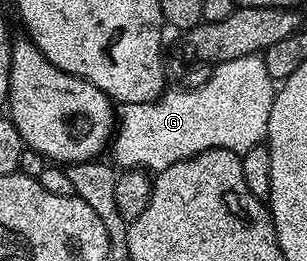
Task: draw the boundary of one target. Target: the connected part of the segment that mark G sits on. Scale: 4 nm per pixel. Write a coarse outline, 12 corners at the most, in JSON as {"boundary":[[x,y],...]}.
{"boundary":[[262,54],[197,89],[118,108],[110,154],[158,173],[267,138]]}

